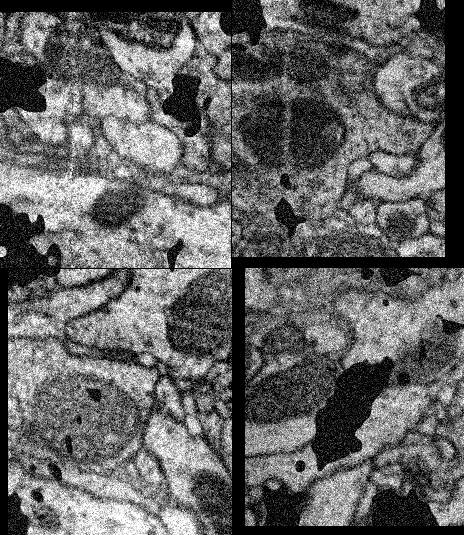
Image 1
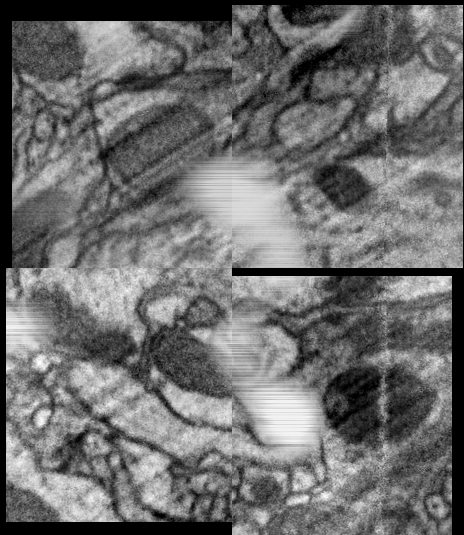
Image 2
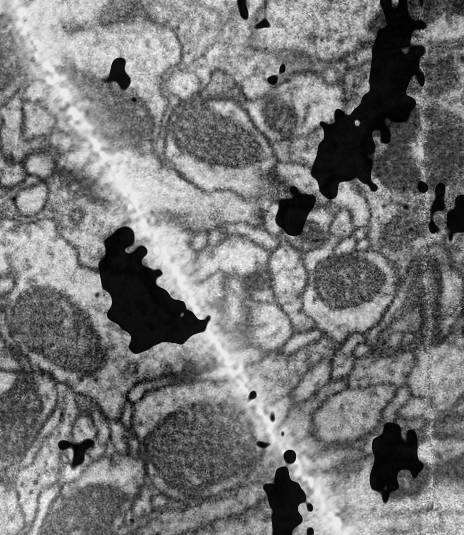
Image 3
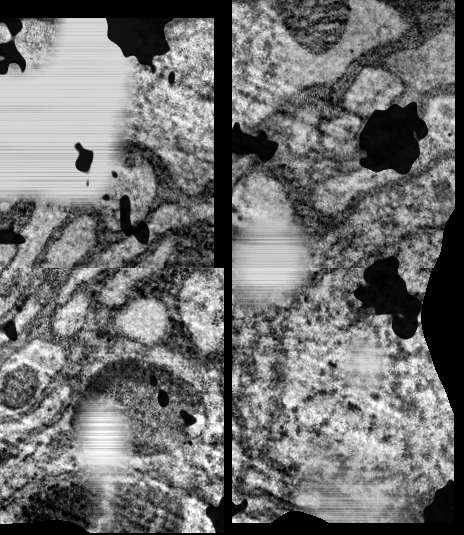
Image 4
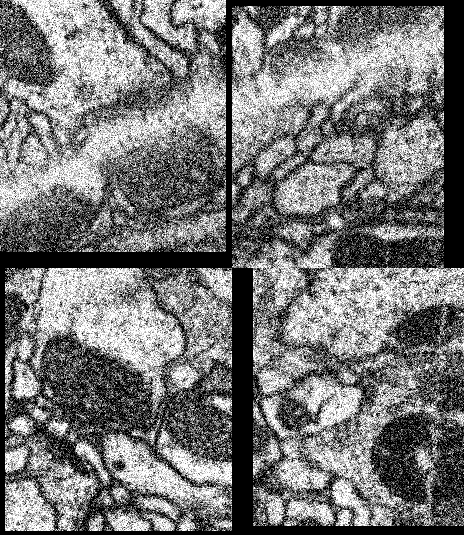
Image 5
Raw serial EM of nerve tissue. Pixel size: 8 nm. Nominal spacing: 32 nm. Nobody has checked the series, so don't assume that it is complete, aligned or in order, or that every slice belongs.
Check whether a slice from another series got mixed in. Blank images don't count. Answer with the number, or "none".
4

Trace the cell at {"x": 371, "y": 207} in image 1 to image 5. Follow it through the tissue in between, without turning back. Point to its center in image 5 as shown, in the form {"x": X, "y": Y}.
{"x": 344, "y": 517}

